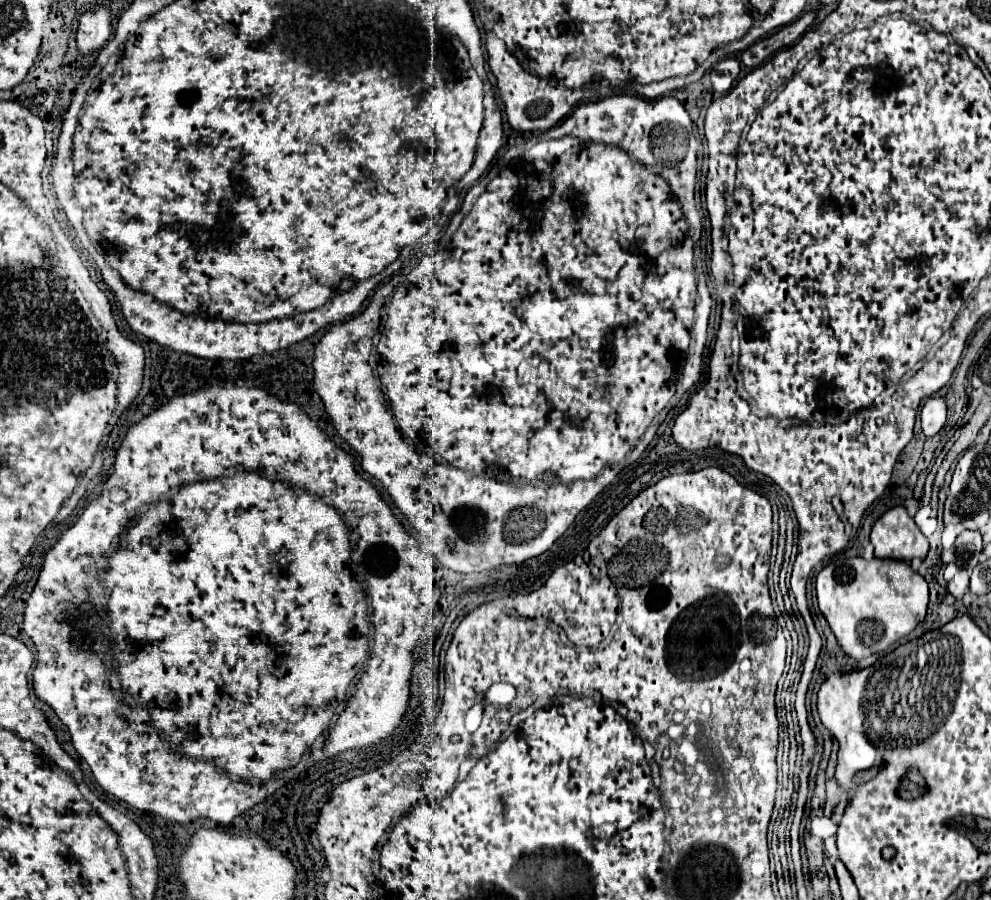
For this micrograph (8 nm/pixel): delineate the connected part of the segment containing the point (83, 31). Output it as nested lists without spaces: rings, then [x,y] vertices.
[[[94,7],[80,17],[80,27],[76,33],[76,43],[82,59],[100,51],[112,35],[110,13],[106,7]]]

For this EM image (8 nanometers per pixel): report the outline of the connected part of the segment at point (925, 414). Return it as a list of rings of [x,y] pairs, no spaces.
[[[932,395],[924,401],[924,407],[920,411],[922,419],[922,431],[926,437],[934,437],[946,421],[946,399],[940,395]]]

